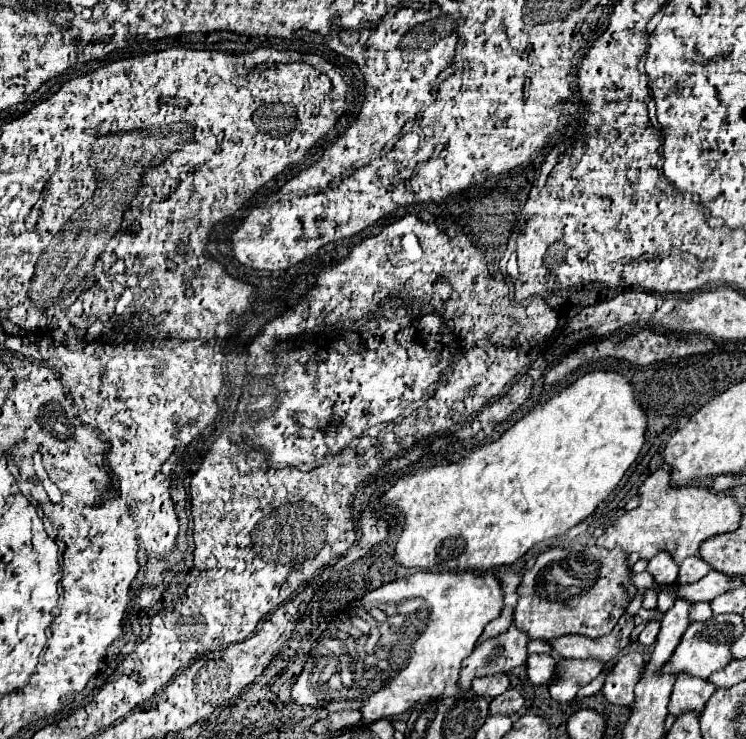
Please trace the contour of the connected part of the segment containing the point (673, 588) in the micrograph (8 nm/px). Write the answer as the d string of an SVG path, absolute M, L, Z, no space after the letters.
M671 583L671 585L657 585L657 587L653 587L653 589L655 589L657 597L659 597L657 609L663 611L663 613L665 613L667 609L671 609L673 603L675 603L675 597L677 597L677 583Z

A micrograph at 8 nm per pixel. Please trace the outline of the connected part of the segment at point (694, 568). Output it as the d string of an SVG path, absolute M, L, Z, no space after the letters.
M693 555L693 557L687 557L681 567L679 567L679 583L681 585L687 585L687 583L697 583L699 579L703 579L713 567L703 561L699 555Z

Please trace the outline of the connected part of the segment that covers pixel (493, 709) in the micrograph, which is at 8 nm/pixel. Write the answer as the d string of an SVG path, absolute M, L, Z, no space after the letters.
M509 689L509 691L505 691L503 695L499 695L499 697L495 697L491 701L489 715L497 715L497 713L513 715L513 713L517 713L523 707L523 703L525 703L523 695L517 689Z

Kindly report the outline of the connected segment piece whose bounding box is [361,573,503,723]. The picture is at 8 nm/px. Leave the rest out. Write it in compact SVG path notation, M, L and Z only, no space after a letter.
M415 573L367 593L363 603L393 605L403 615L417 615L417 621L421 621L421 609L425 609L425 621L421 621L417 643L411 647L409 663L361 707L363 719L373 723L405 713L421 699L441 697L457 683L463 659L473 653L485 625L497 619L503 609L503 589L501 581L491 573L483 575L479 585L473 573Z

